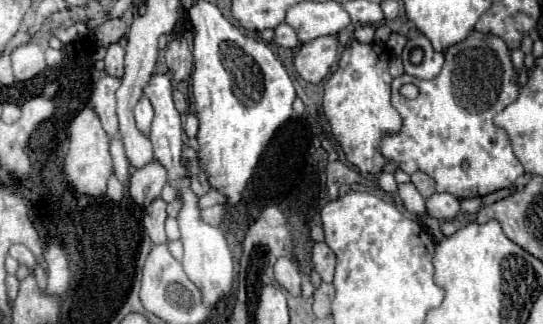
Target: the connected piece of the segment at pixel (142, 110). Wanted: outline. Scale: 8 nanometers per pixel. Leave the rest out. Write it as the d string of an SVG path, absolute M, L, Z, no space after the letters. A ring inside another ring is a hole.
M143 95L137 105L135 105L135 121L137 121L137 129L141 129L145 135L149 135L149 129L151 129L151 121L153 121L153 107L151 103L147 101L147 97Z

